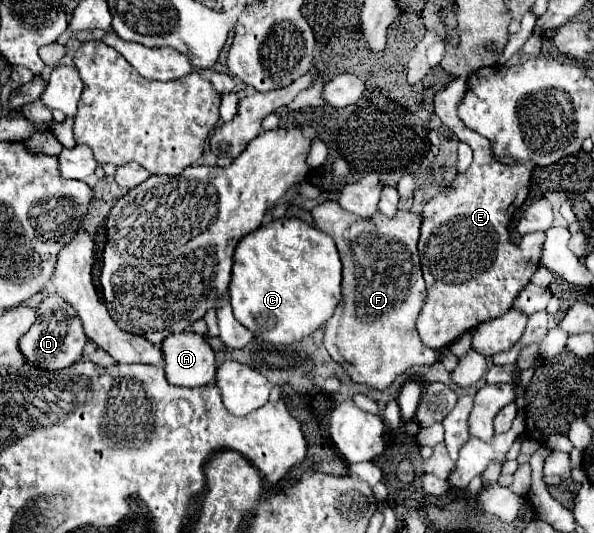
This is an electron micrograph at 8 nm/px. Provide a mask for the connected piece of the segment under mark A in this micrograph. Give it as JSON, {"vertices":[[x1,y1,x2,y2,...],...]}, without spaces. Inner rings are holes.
{"vertices":[[173,333,163,341,165,377,177,387,201,387,215,381,215,353,197,333]]}

